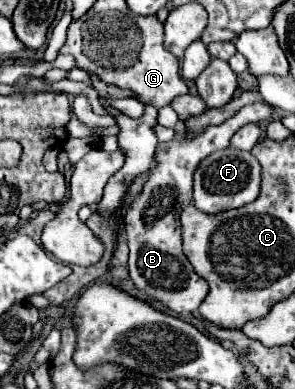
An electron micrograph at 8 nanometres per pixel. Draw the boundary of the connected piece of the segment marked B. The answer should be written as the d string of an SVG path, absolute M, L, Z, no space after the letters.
M177 96L169 104L179 114L179 126L177 134L169 142L159 142L153 166L149 170L149 180L143 184L141 192L131 202L125 224L127 224L127 240L129 240L129 274L133 284L145 292L151 300L163 304L173 314L191 314L195 312L203 298L207 296L207 282L199 278L189 264L187 256L183 254L183 238L181 238L181 220L179 212L189 206L191 194L193 194L193 174L201 160L205 160L209 154L217 150L225 150L229 146L231 136L237 128L249 122L261 122L271 116L271 106L257 102L249 104L243 110L239 110L233 118L225 120L219 126L207 126L201 134L189 136L189 130L185 128L185 122L191 116L199 116L207 106L203 104L201 96Z

